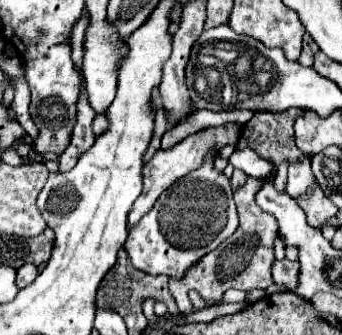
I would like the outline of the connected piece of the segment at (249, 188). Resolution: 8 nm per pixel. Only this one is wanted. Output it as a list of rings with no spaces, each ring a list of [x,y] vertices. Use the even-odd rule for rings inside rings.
[[[248,178],[242,188],[234,190],[234,200],[236,200],[238,214],[240,214],[240,226],[234,232],[234,236],[230,236],[230,240],[226,240],[222,248],[216,248],[214,252],[206,254],[186,274],[186,280],[170,280],[170,294],[174,296],[180,312],[194,312],[190,298],[188,298],[190,290],[196,290],[206,300],[220,302],[228,288],[242,288],[242,290],[264,288],[266,290],[272,284],[272,264],[276,260],[274,240],[278,238],[278,220],[272,214],[262,212],[262,208],[256,204],[254,196],[258,188],[262,188],[260,180]]]

